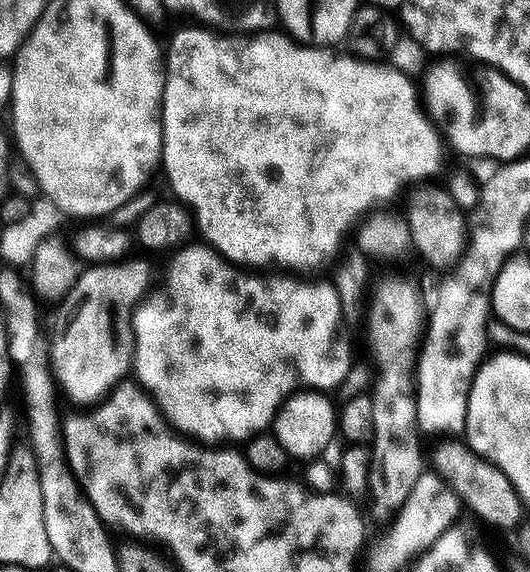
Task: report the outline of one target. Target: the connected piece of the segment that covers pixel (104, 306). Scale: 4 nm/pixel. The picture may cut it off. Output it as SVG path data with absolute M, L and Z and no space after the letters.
M130 259L87 267L60 301L58 333L49 341L50 370L61 395L74 404L97 405L131 371L132 313L150 286L150 264L146 260Z

